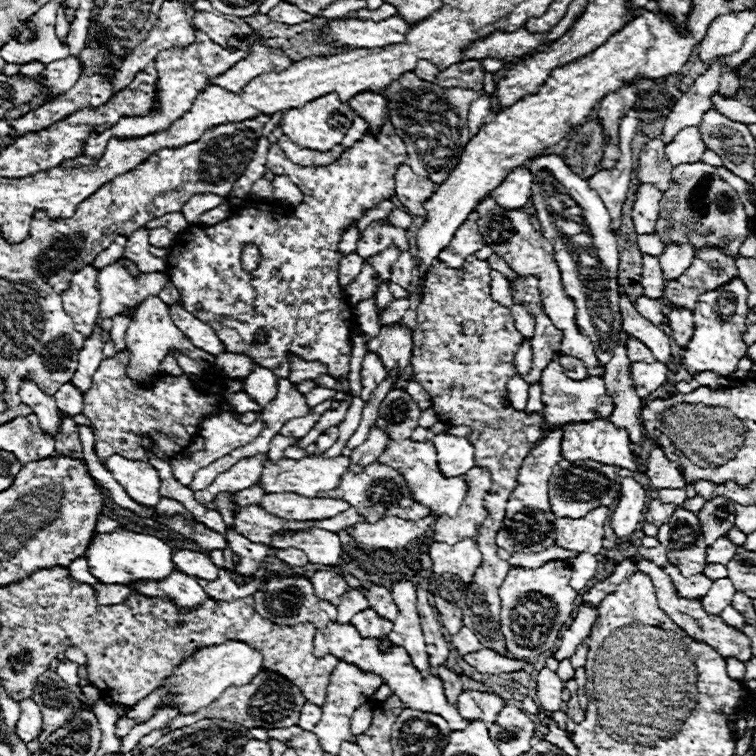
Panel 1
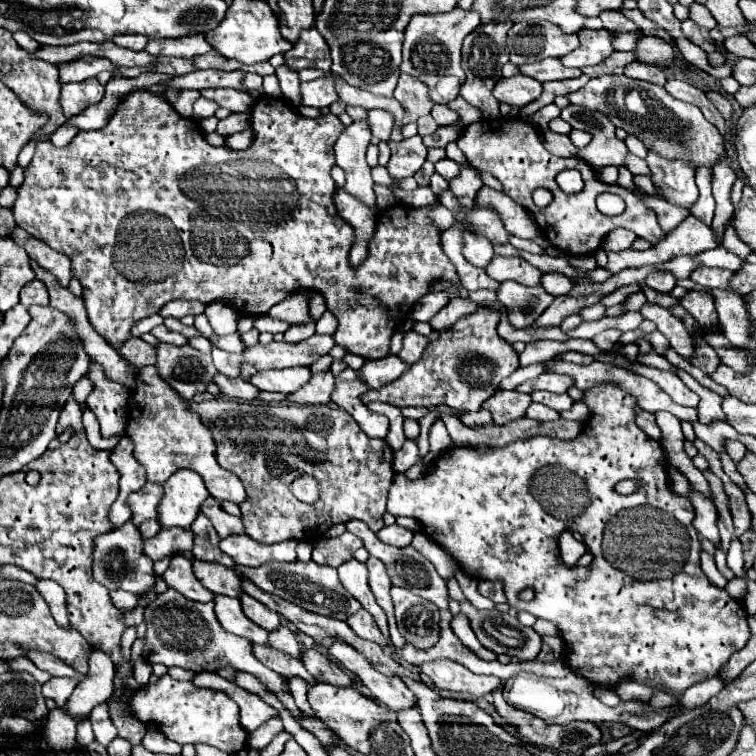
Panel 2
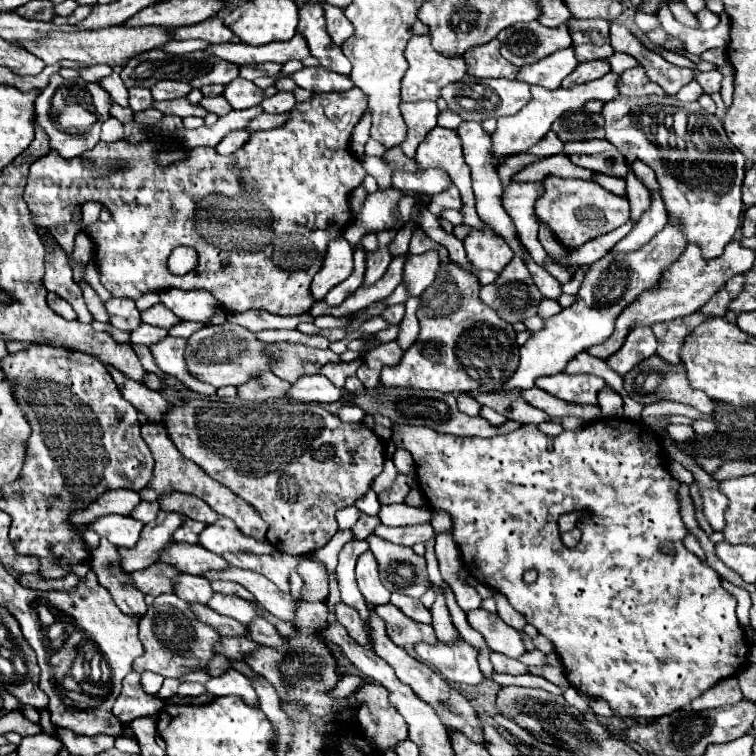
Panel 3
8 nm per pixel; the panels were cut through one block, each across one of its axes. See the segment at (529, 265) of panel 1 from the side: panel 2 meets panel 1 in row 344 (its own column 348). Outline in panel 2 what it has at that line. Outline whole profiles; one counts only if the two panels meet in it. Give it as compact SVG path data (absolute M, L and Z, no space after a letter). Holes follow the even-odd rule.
M352 558L352 560L344 562L338 568L338 576L340 576L340 582L346 588L346 592L352 594L362 604L362 608L372 614L374 622L378 624L382 634L388 638L388 646L392 646L390 634L388 634L388 624L386 624L386 614L376 604L376 600L372 598L372 592L370 592L370 586L368 586L368 570L366 570L366 566Z

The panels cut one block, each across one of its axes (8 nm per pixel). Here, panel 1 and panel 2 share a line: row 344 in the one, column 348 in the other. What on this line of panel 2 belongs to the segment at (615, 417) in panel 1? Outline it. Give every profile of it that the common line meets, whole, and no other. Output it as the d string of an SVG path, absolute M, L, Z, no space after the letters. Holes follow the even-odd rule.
M364 608L358 610L356 614L352 614L346 622L348 622L348 626L350 626L360 638L370 640L370 642L376 642L376 644L380 644L382 648L388 648L388 646L386 646L386 638L380 634L380 628L376 626L374 618L372 618Z

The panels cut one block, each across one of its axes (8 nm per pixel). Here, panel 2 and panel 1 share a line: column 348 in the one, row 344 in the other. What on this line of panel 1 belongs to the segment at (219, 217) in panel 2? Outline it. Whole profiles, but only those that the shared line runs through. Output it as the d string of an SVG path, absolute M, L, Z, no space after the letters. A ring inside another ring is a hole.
M390 122L382 126L378 140L374 140L374 136L370 134L364 134L362 140L354 144L354 148L346 150L342 158L338 158L334 164L326 168L302 168L300 164L294 164L278 148L278 144L272 144L266 158L266 168L274 174L286 174L290 180L294 180L306 196L304 202L292 208L288 214L280 216L262 216L256 212L232 210L230 216L216 226L192 224L184 232L180 232L176 242L178 246L171 248L167 255L166 274L180 292L184 308L198 320L210 324L210 328L224 342L228 352L248 354L260 366L270 368L278 378L286 378L290 372L290 362L286 356L288 352L304 356L306 360L318 360L326 364L328 374L336 380L348 376L352 352L350 334L354 322L350 322L352 308L346 302L344 290L336 274L340 262L340 236L342 230L346 230L354 220L360 220L360 216L368 208L376 206L380 200L390 198L394 194L394 174L404 162L406 146L402 138L394 134L394 128L390 128ZM248 242L256 244L262 254L258 268L252 272L242 270L240 264L242 246ZM258 330L268 334L266 344L254 344L254 334Z

